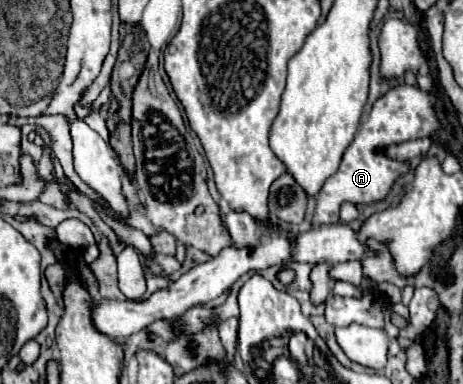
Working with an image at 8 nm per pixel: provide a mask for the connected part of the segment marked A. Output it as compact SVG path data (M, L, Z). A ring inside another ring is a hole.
M407 84L389 90L383 98L379 98L373 104L371 114L363 120L355 140L345 150L339 170L331 178L327 178L323 190L317 196L315 216L313 216L311 224L313 226L337 224L339 222L339 206L343 202L371 204L371 202L383 200L389 194L391 184L397 180L397 176L407 172L407 164L391 160L383 154L377 154L375 148L405 142L405 140L415 140L421 136L431 136L437 128L439 128L439 120L435 116L429 94L425 94L421 88L407 86Z

